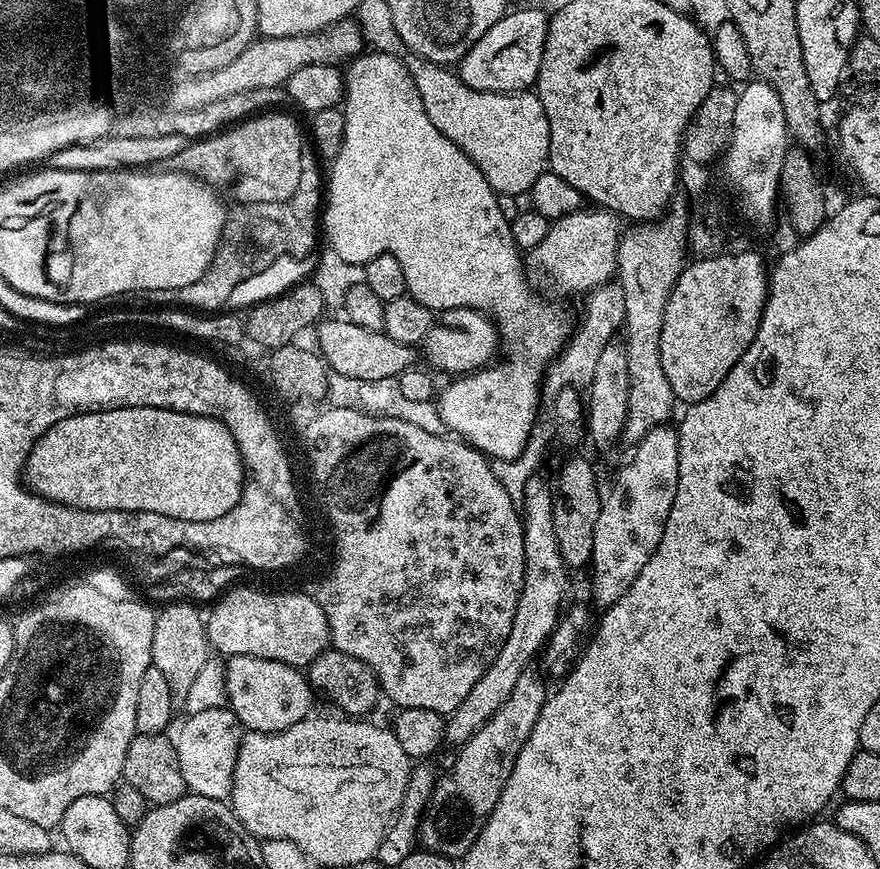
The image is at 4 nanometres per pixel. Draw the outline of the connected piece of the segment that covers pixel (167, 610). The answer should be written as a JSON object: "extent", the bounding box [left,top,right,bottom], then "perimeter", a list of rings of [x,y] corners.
{"extent":[152,602,210,704],"perimeter":[[[192,602],[165,604],[157,611],[154,622],[152,667],[162,670],[166,683],[170,686],[170,694],[177,704],[185,703],[190,686],[198,678],[202,666],[210,659],[206,620],[196,608],[199,607]]]}

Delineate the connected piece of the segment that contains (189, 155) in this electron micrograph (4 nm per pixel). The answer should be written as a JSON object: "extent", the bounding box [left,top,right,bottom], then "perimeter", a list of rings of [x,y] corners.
{"extent":[171,110,306,204],"perimeter":[[[284,110],[262,112],[211,136],[193,139],[181,153],[174,154],[171,167],[228,191],[236,204],[282,202],[298,190],[306,151],[305,129],[303,132],[299,122],[288,114]]]}

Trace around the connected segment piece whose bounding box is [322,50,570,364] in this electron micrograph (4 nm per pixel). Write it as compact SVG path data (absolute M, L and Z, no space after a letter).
M372 50L357 56L347 68L342 150L331 161L332 177L326 180L326 203L322 208L322 232L328 235L327 247L351 264L367 262L378 254L394 254L402 262L402 274L406 274L407 295L422 302L422 306L433 310L474 308L491 317L501 337L520 328L520 348L532 356L532 364L536 360L557 359L569 340L567 318L554 305L532 293L520 265L521 249L511 236L510 220L500 209L498 193L468 155L430 122L407 63L400 56Z

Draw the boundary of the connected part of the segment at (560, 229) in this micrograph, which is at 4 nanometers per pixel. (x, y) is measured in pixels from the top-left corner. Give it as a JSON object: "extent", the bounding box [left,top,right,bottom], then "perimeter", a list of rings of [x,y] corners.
{"extent":[530,206,622,294],"perimeter":[[[588,206],[574,214],[566,214],[551,221],[546,238],[531,249],[530,256],[550,287],[588,294],[607,285],[616,275],[616,255],[622,235],[619,223],[615,212],[599,206]]]}

